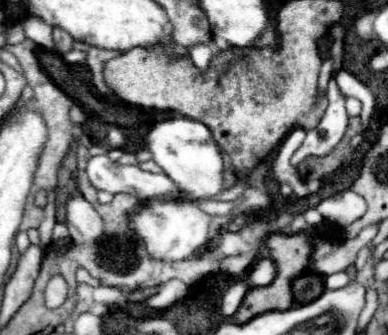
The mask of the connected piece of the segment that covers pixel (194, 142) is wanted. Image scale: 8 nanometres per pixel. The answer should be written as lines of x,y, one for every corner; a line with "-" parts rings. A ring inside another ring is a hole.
170,117
164,121
156,121
146,133
144,141
146,149
152,153
152,159
174,183
178,183
182,191
188,191
198,199
210,199
224,189
222,155
210,129
204,123
188,117

